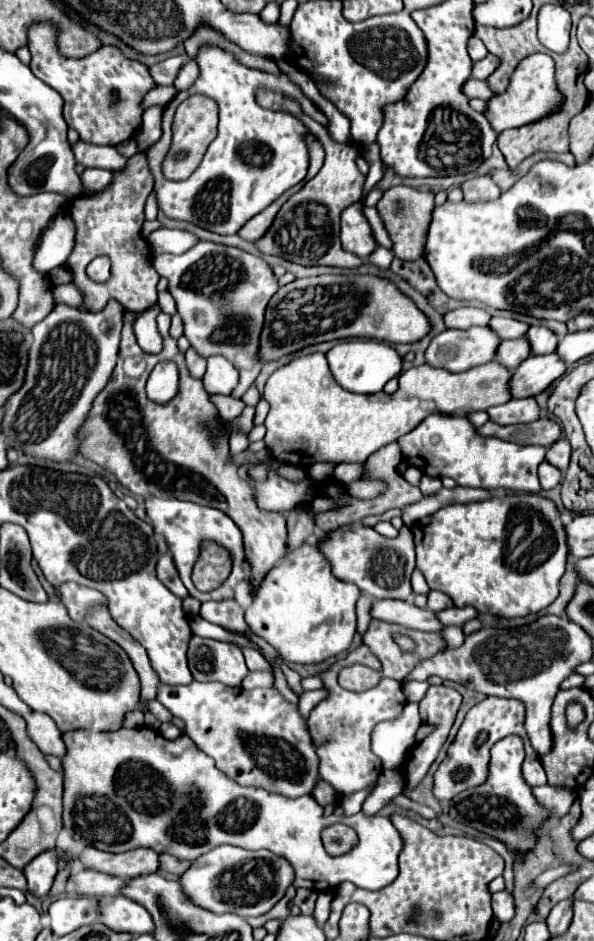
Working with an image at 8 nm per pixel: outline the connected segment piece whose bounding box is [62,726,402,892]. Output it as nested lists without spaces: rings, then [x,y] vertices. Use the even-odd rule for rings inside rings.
[[[122,728],[118,732],[92,732],[92,730],[74,730],[64,734],[68,754],[62,758],[64,766],[64,828],[72,834],[74,840],[84,846],[94,846],[106,852],[128,852],[132,848],[148,846],[160,850],[160,854],[172,854],[184,860],[196,860],[198,856],[210,852],[216,846],[232,844],[244,850],[266,848],[270,852],[288,858],[296,870],[295,888],[307,888],[317,892],[332,891],[342,882],[352,882],[364,890],[380,890],[392,884],[398,876],[398,854],[400,854],[400,834],[388,818],[384,816],[366,816],[362,812],[354,816],[324,816],[324,808],[312,798],[278,798],[278,794],[268,794],[266,790],[244,788],[230,780],[222,770],[218,770],[186,734],[176,740],[162,738],[156,730]],[[330,824],[348,824],[358,836],[360,844],[340,856],[332,858],[326,854],[320,832]]]

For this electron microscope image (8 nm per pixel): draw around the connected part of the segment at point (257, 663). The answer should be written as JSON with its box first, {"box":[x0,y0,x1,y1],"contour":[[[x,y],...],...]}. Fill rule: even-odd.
{"box":[240,646,268,670],"contour":[[[240,646],[240,650],[244,652],[248,670],[264,670],[264,666],[268,666],[268,662],[262,658],[262,654],[258,650],[252,650],[252,648],[246,648],[246,646]]]}

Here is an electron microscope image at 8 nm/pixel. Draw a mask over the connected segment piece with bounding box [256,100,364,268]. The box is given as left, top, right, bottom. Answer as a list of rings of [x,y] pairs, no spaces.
[[[284,100],[274,106],[274,110],[280,110],[280,108],[292,110],[292,114],[296,114],[310,128],[310,132],[324,146],[326,160],[324,160],[324,168],[280,208],[276,222],[272,224],[272,230],[268,230],[268,234],[264,238],[260,238],[256,242],[256,246],[264,254],[274,254],[274,256],[280,256],[284,260],[290,260],[290,262],[296,262],[302,266],[326,264],[326,266],[338,266],[338,268],[358,268],[362,264],[362,260],[356,254],[342,250],[338,230],[340,230],[342,210],[348,208],[350,204],[360,201],[364,176],[356,166],[356,158],[362,156],[362,148],[356,142],[340,144],[340,142],[332,140],[328,130],[324,126],[320,126],[316,120],[312,120],[310,116],[306,116],[302,112],[300,104],[294,100]]]

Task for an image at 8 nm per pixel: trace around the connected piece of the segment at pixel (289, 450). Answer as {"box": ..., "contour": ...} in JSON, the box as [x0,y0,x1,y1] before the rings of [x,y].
{"box":[264,354,512,468],"contour":[[[308,354],[290,360],[288,364],[280,366],[276,372],[270,374],[266,386],[264,386],[264,400],[270,404],[270,412],[266,416],[266,436],[264,442],[276,458],[284,460],[286,464],[294,464],[300,468],[312,466],[316,462],[366,462],[368,454],[378,450],[380,446],[386,446],[388,442],[398,440],[400,436],[408,434],[412,428],[416,428],[428,414],[442,412],[442,414],[460,414],[466,416],[476,410],[488,410],[490,406],[502,404],[502,390],[508,392],[508,400],[512,400],[512,394],[508,390],[512,372],[498,364],[496,360],[476,366],[472,370],[454,374],[444,368],[434,366],[414,366],[400,376],[400,388],[394,394],[352,394],[336,384],[332,378],[332,372],[328,368],[328,360],[324,354]]]}

